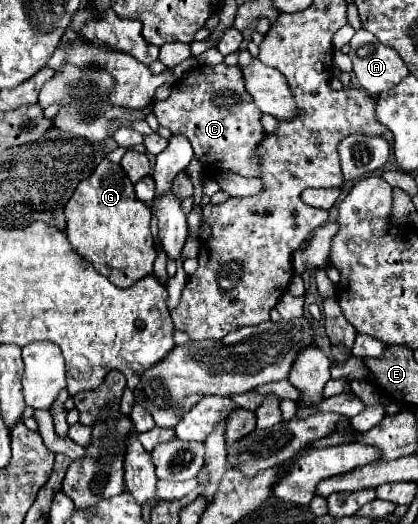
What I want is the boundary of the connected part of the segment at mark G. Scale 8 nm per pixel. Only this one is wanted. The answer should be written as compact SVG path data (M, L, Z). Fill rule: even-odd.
M108 159L102 161L102 165L96 167L96 171L84 179L74 195L70 197L70 201L64 207L64 215L66 215L66 237L68 241L76 247L76 251L86 257L94 269L102 275L106 275L116 287L130 287L134 285L138 279L146 277L152 273L154 267L154 259L156 259L156 245L154 245L154 237L150 233L150 207L142 201L136 199L134 195L134 185L132 181L126 177L126 173L122 171L122 167L118 163L110 163Z

